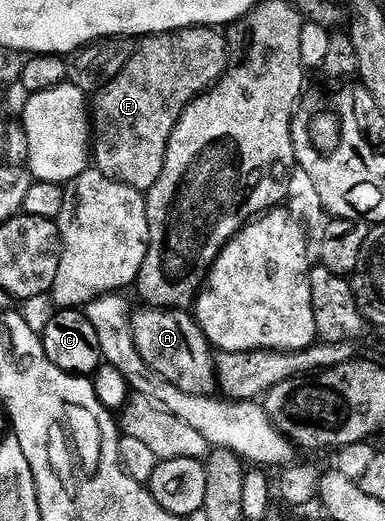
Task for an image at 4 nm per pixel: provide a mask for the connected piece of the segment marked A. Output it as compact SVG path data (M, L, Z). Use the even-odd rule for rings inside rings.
M141 308L131 318L134 344L145 365L154 373L177 385L185 393L201 394L205 377L212 373L213 358L210 354L211 343L189 310L159 310Z

